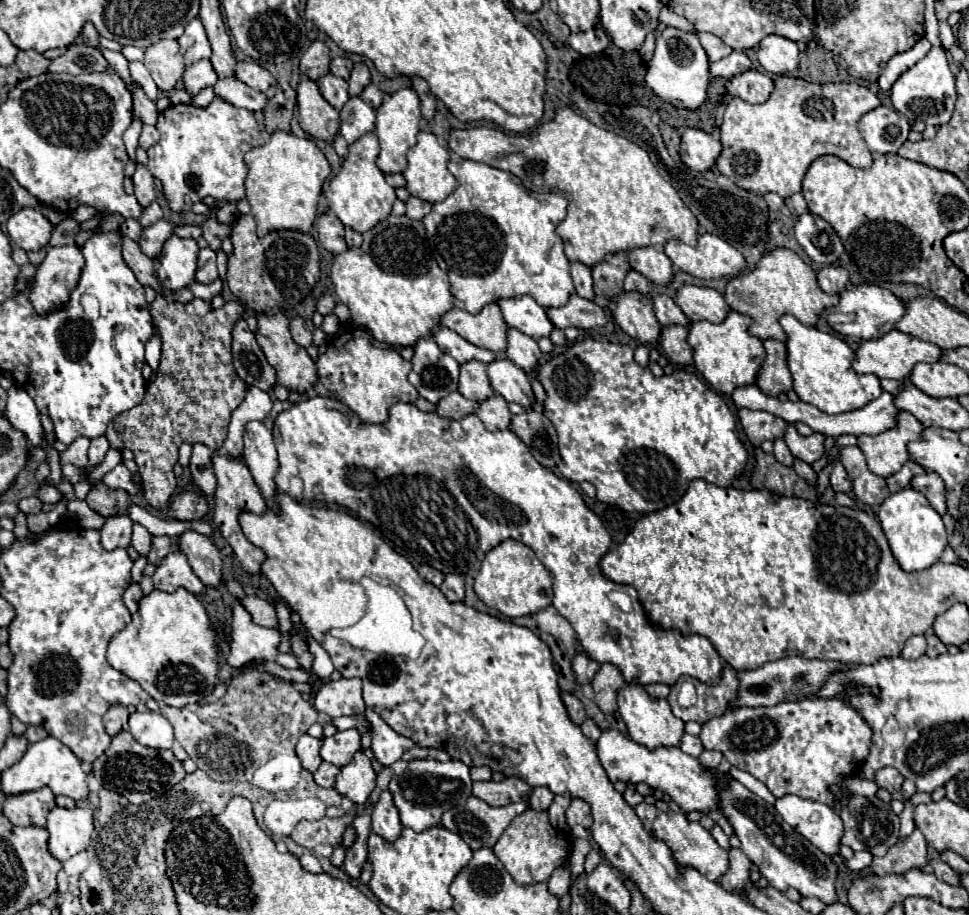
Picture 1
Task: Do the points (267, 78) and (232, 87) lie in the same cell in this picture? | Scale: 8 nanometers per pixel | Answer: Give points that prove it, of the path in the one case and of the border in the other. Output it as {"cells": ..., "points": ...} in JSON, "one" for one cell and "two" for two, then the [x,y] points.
{"cells":"two","points":[[234,75],[235,77],[238,77],[242,82],[244,82],[244,84],[250,86],[250,88],[253,88],[258,92],[266,93]]}

